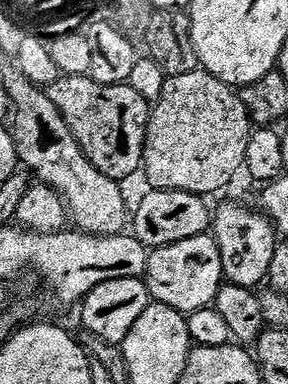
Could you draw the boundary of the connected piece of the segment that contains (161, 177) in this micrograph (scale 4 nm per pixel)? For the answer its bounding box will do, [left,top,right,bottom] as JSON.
[142,67,253,195]

